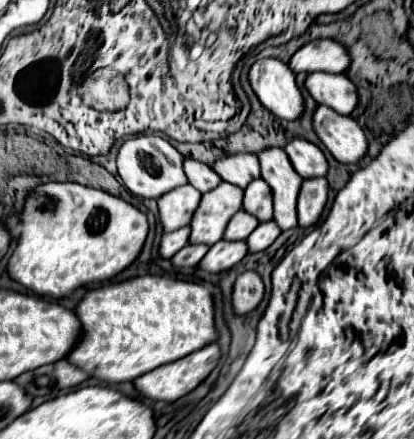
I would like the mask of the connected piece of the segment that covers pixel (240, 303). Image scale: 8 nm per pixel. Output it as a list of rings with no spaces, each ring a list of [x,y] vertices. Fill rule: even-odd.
[[[244,272],[236,278],[232,290],[232,310],[236,316],[252,312],[264,296],[262,278],[256,272]]]

